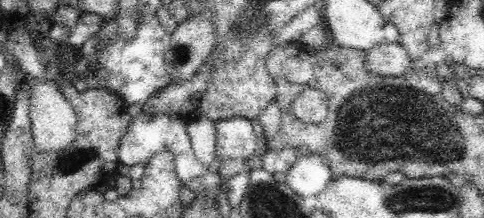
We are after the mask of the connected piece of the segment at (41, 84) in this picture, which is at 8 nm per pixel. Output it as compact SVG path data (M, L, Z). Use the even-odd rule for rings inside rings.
M38 81L32 87L30 119L34 138L34 151L59 151L69 147L77 136L77 117L72 105L63 97L63 89L55 81Z

